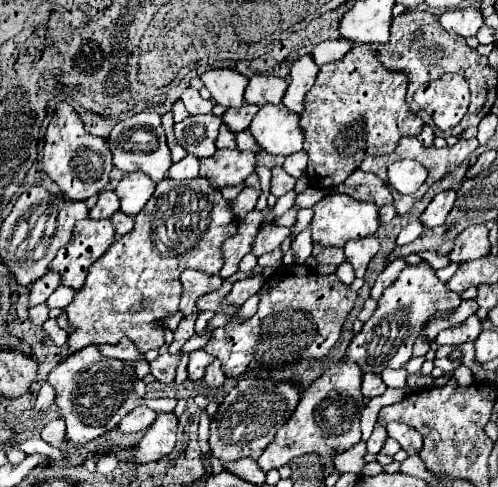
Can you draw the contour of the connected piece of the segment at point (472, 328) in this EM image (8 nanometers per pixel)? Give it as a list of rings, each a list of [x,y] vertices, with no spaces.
[[[470,316],[466,320],[466,324],[458,326],[456,330],[444,330],[440,336],[438,336],[438,344],[464,344],[464,342],[476,342],[478,336],[482,332],[482,324],[476,316]]]

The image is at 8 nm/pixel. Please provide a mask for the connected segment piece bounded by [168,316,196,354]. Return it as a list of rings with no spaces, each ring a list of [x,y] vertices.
[[[196,316],[194,318],[184,318],[182,322],[180,322],[180,326],[178,326],[178,330],[174,332],[174,342],[170,344],[170,354],[178,354],[180,352],[180,348],[184,346],[184,342],[190,338],[190,336],[194,336],[194,322],[196,322]]]

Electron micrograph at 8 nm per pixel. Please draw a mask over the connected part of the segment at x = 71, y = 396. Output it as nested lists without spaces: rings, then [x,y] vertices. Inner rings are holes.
[[[84,348],[82,352],[64,358],[48,376],[48,382],[54,386],[58,396],[56,400],[58,412],[66,424],[66,440],[72,442],[74,446],[84,446],[86,442],[96,440],[102,434],[114,430],[128,412],[142,404],[142,398],[134,394],[134,376],[124,372],[122,362],[122,410],[116,410],[114,408],[116,398],[112,392],[114,382],[108,378],[108,374],[102,374],[102,370],[98,370],[98,362],[122,362],[122,360],[106,358],[98,352],[98,348]]]

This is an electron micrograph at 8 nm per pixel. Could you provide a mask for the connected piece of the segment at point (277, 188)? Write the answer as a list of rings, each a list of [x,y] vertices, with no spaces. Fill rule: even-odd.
[[[280,166],[272,168],[272,186],[270,186],[270,192],[276,198],[280,198],[286,192],[290,192],[294,188],[294,184],[296,184],[296,178],[292,178],[290,174],[286,174],[284,168],[280,168]]]

